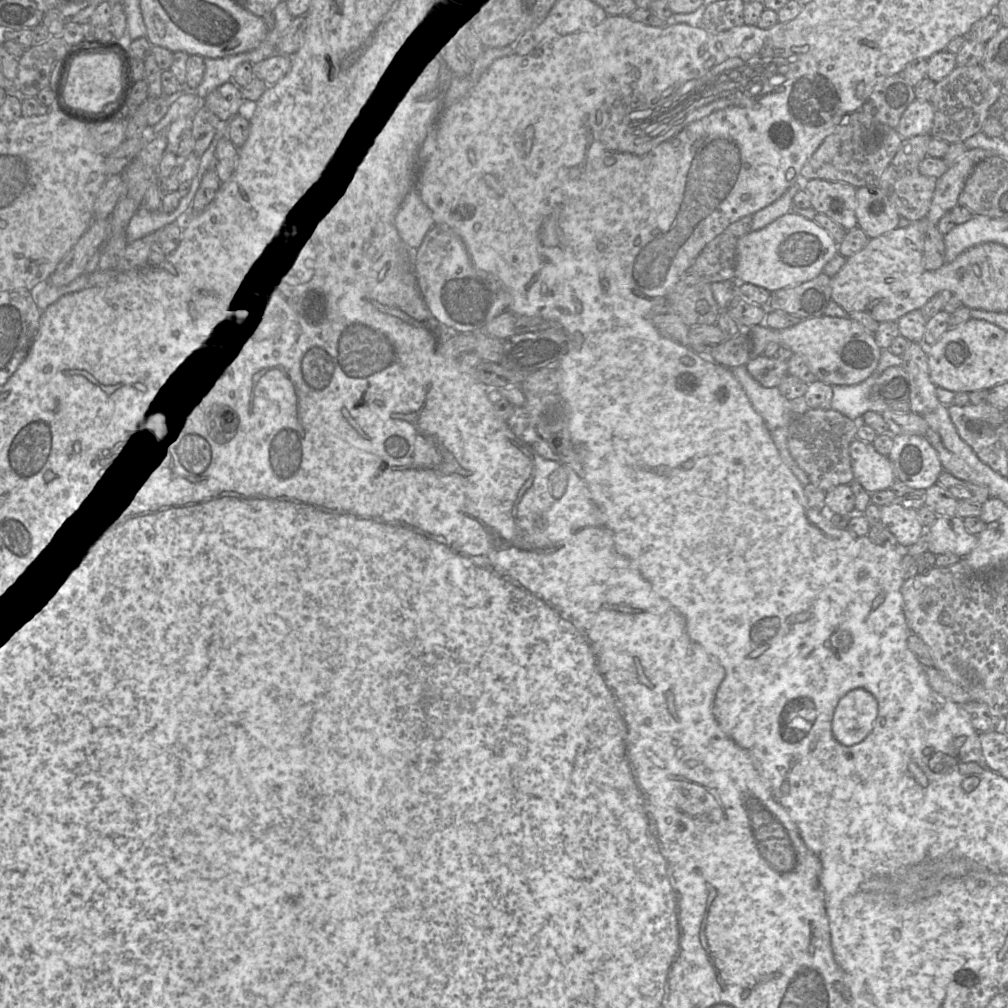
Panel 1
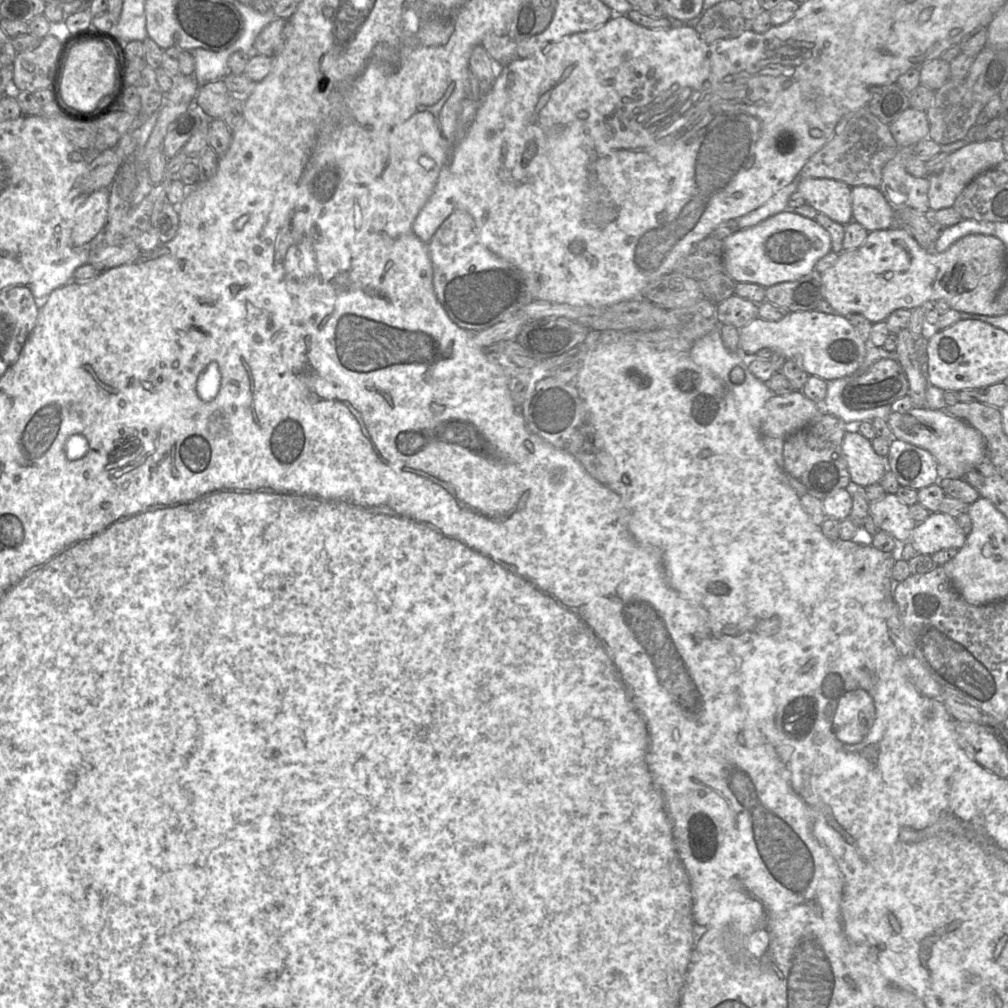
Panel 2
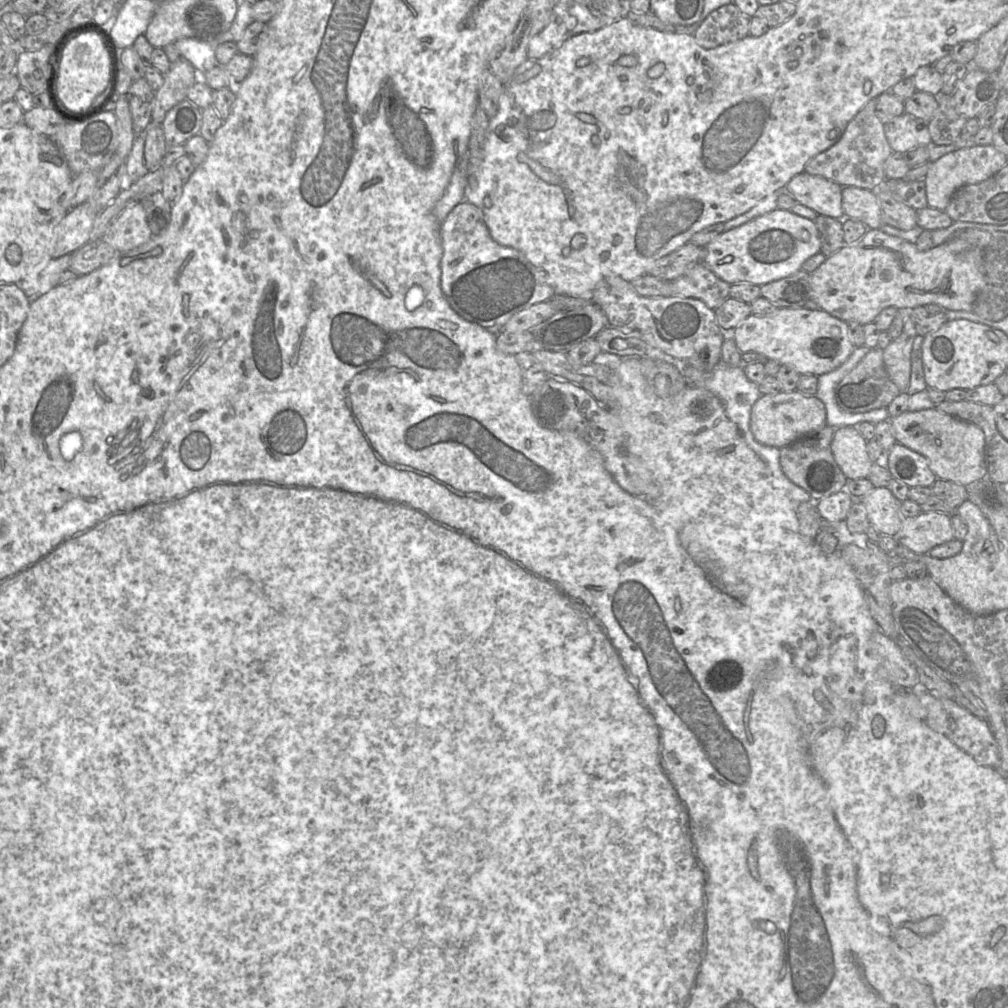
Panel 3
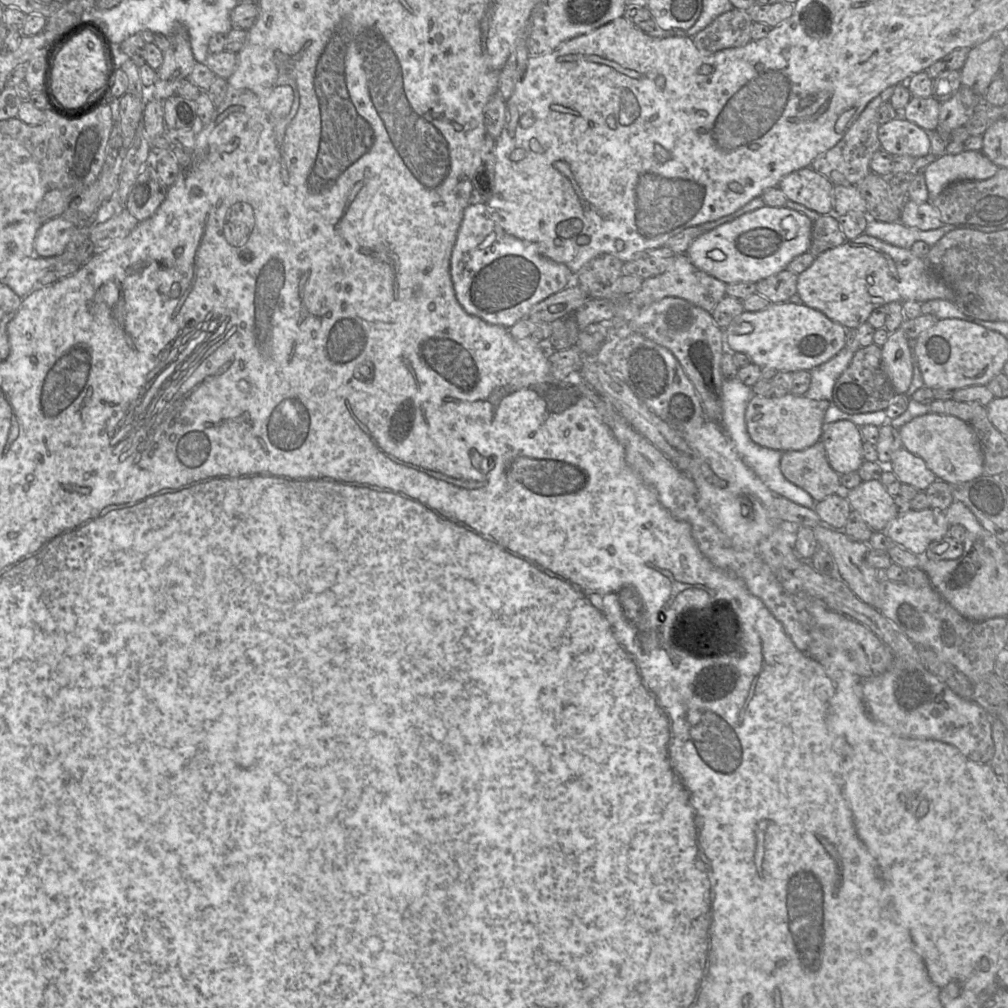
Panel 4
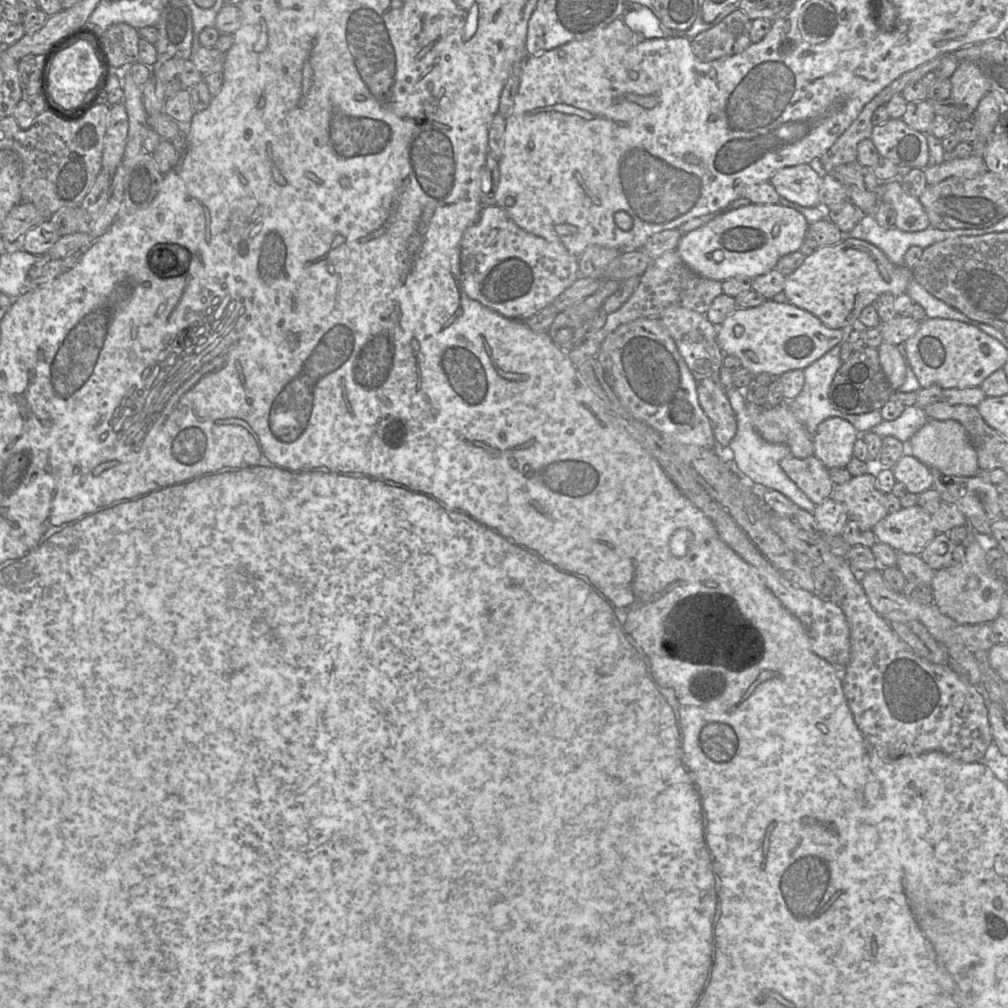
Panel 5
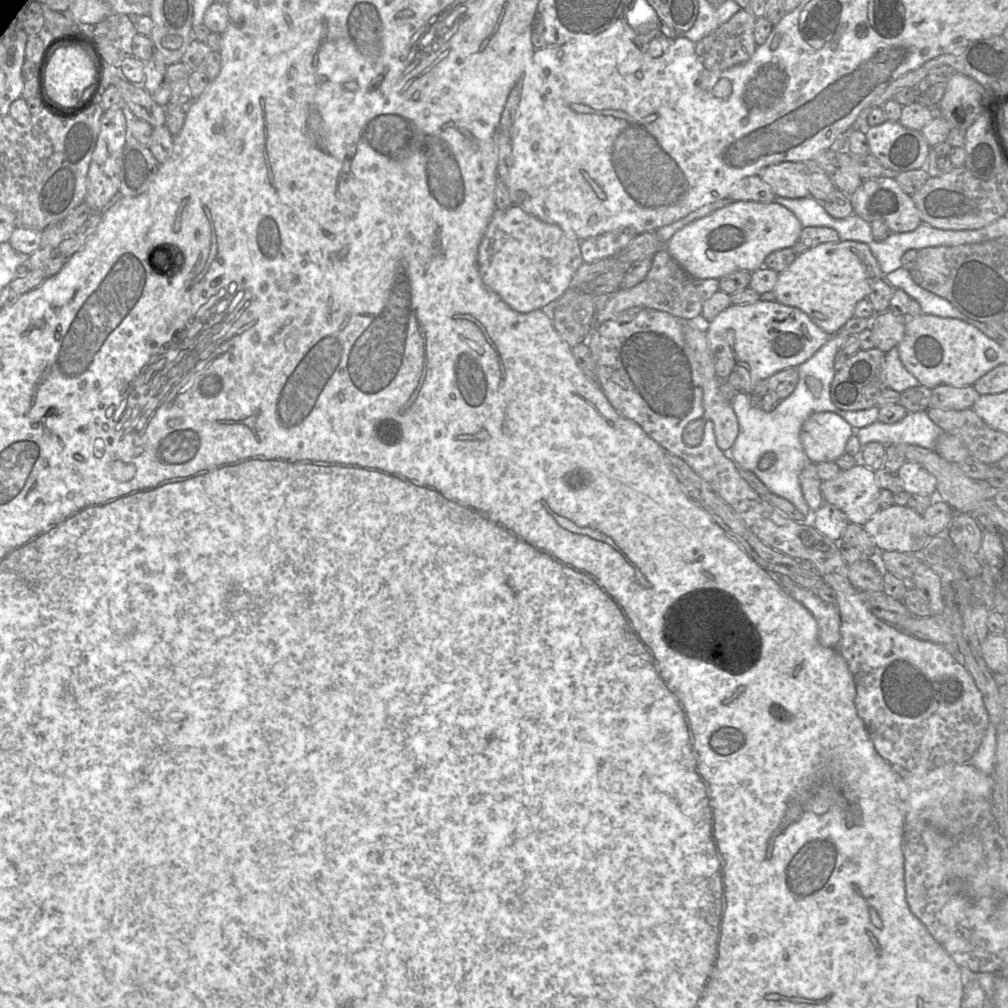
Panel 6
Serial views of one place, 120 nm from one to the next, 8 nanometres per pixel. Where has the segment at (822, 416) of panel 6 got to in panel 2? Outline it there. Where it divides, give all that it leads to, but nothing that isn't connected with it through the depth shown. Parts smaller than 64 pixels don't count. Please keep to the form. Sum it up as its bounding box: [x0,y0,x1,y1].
[842,428,888,487]

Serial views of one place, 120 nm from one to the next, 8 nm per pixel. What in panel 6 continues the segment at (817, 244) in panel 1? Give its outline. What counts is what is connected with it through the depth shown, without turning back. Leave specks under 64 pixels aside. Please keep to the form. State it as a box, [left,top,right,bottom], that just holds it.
[664,201,802,279]

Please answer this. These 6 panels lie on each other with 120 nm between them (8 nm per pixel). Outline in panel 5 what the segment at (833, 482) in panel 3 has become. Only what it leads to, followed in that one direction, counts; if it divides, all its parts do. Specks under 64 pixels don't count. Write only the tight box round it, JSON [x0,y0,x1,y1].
[780,455,835,505]

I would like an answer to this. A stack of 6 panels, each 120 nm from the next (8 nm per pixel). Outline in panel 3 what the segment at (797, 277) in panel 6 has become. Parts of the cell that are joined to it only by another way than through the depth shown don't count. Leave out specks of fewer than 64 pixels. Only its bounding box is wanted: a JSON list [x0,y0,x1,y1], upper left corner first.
[810,229,984,325]

